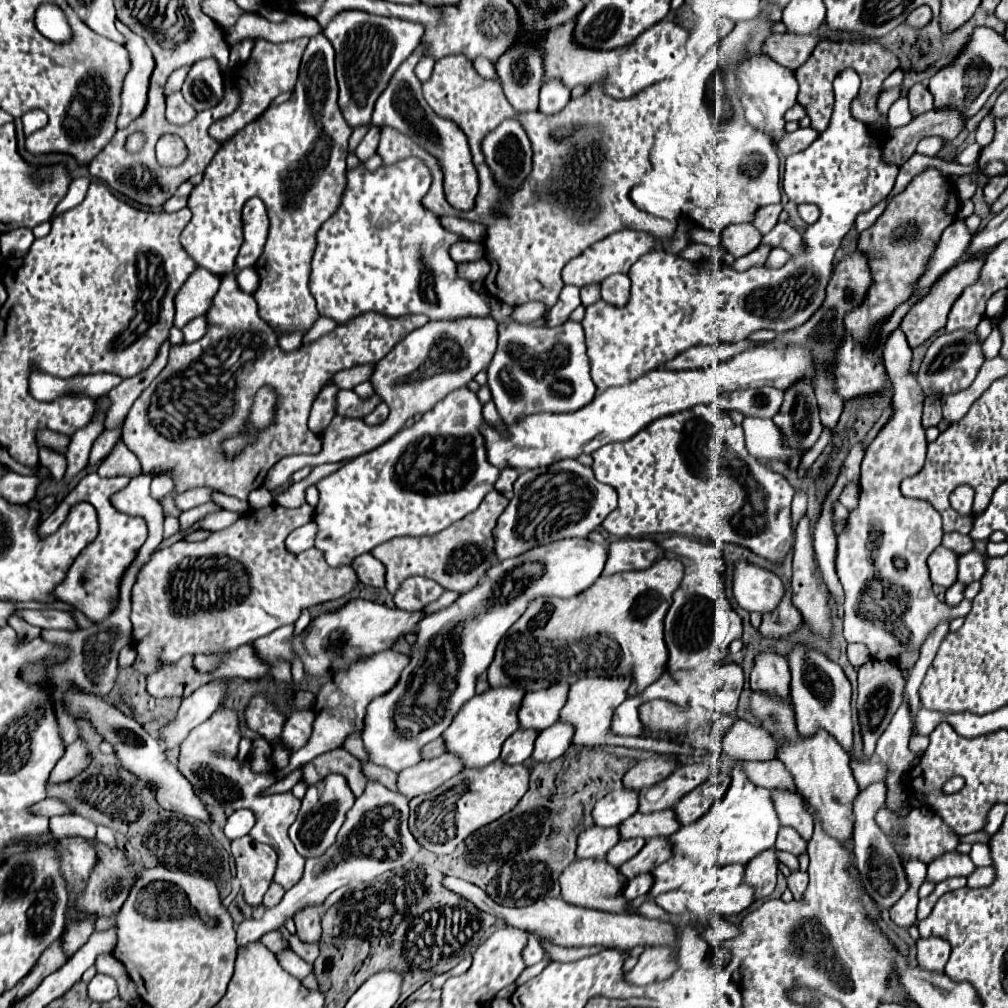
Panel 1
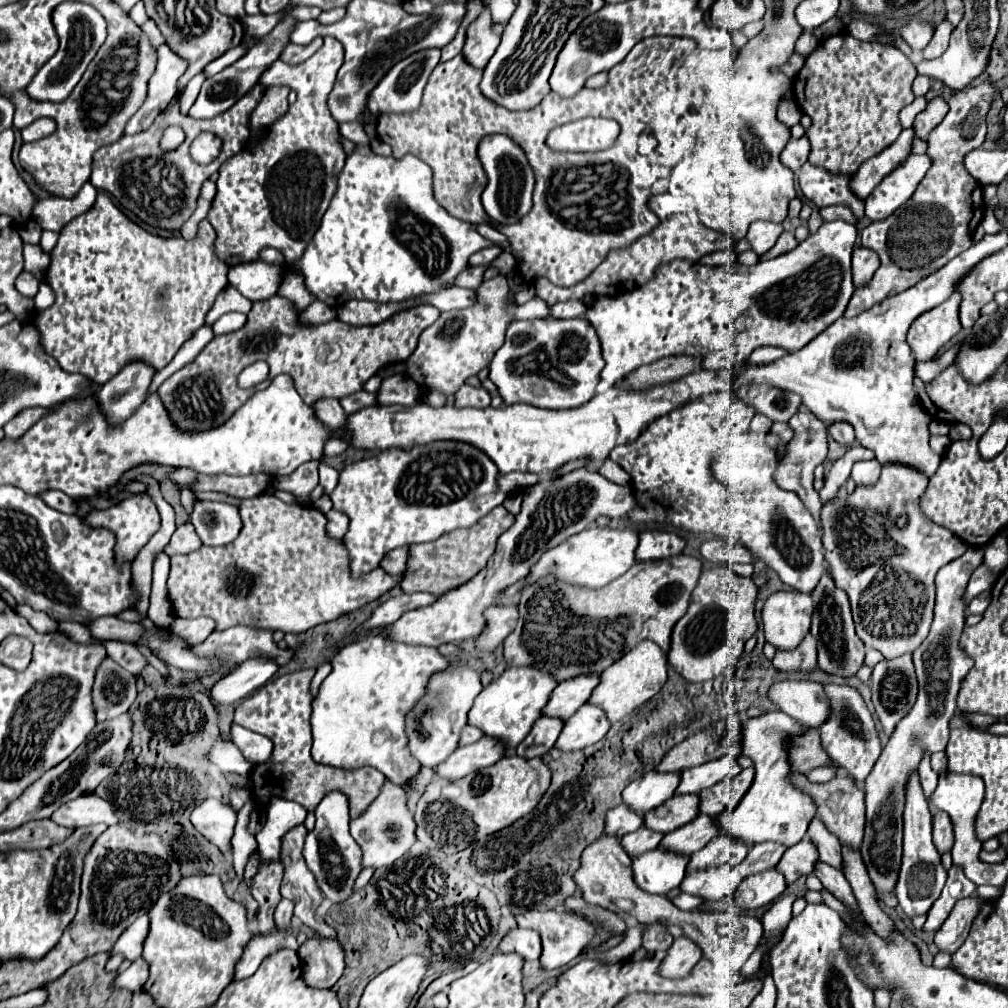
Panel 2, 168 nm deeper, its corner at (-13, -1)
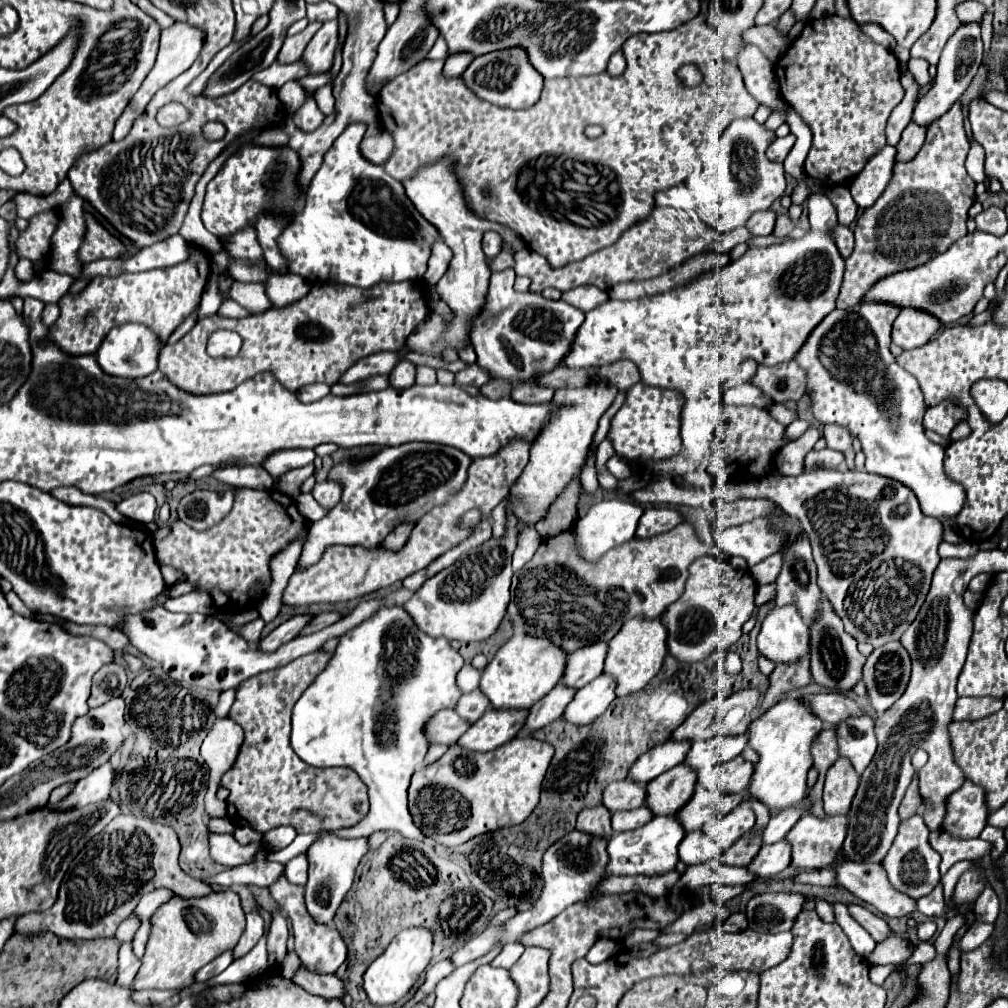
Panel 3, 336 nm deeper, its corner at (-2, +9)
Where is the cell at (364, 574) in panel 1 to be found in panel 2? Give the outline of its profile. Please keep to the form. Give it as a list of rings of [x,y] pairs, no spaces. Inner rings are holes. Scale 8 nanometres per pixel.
[[[401,546],[397,550],[391,550],[391,554],[387,554],[383,558],[381,568],[393,576],[399,576],[407,568],[407,552],[409,552],[409,546]]]

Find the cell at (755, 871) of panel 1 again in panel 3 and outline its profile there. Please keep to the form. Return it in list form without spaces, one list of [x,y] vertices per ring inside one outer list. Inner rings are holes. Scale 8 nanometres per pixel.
[[[812,814],[802,816],[788,832],[794,868],[822,868],[836,858],[846,836],[846,818],[828,816],[820,820]]]

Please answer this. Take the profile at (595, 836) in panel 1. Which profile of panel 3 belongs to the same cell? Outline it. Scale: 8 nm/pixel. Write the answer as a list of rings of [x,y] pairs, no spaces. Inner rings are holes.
[[[620,780],[612,782],[604,790],[604,800],[602,804],[614,814],[620,810],[634,810],[640,808],[646,800],[646,788],[634,784],[632,780]]]

